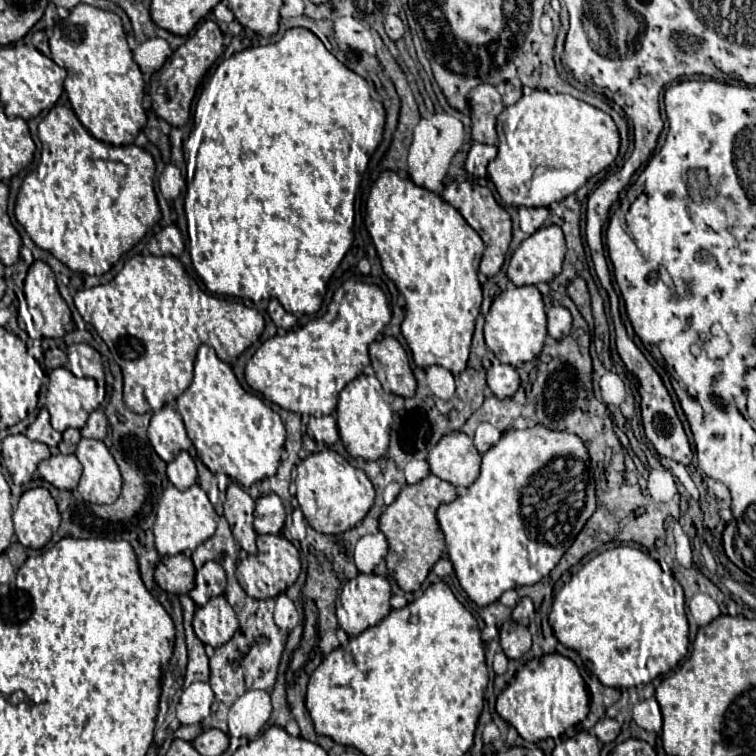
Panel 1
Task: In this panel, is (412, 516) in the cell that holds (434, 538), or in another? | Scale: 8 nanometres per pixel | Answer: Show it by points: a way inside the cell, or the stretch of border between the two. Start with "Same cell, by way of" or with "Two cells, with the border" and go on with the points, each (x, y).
Same cell, by way of (425, 526)

